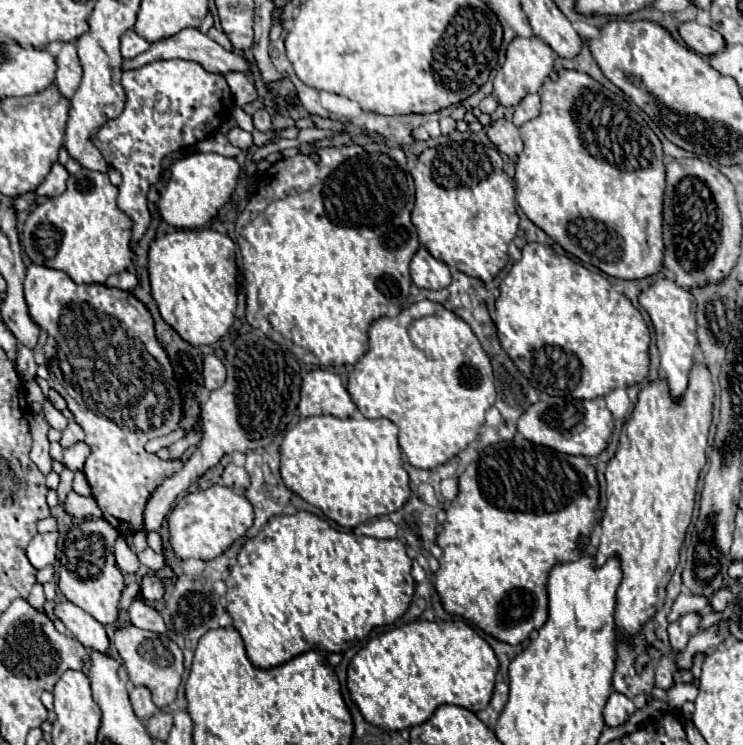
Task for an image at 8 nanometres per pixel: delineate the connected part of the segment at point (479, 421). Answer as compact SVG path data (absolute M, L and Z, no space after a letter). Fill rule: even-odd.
M423 300L399 316L383 316L369 328L369 350L349 374L347 390L367 418L389 418L399 426L399 444L415 468L437 468L467 448L485 424L485 412L495 404L493 368L471 326L445 306Z

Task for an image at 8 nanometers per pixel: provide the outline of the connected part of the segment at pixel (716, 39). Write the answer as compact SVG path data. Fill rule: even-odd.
M695 20L683 22L679 26L679 36L683 38L683 42L689 48L693 48L695 52L699 52L703 56L715 54L725 48L725 40L723 40L723 36L719 36L719 32L715 32L711 26L701 26Z

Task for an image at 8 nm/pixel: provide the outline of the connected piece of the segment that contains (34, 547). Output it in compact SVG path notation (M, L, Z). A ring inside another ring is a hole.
M45 532L37 534L31 544L27 546L27 558L29 562L41 570L57 560L57 542L59 542L59 532Z

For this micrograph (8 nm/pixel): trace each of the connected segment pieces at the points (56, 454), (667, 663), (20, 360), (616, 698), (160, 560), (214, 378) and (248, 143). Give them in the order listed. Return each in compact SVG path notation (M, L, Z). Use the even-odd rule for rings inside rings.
M53 442L53 444L51 444L51 456L53 456L57 462L69 466L73 472L83 470L83 464L85 464L85 460L87 460L89 454L91 454L91 448L89 448L89 444L85 444L85 442L77 442L77 444L73 444L73 446L67 448L67 450L59 448L59 442Z
M663 656L663 660L659 662L659 668L657 668L657 686L659 688L669 690L673 686L673 670L675 670L673 656Z
M19 344L19 356L17 356L17 372L25 382L31 382L37 378L37 364L33 360L33 350L21 344Z
M611 692L609 700L607 700L607 706L605 706L605 710L603 710L605 726L615 728L615 726L625 724L635 710L637 710L635 704L633 704L627 696L623 696L623 694L619 694L619 692Z
M147 548L145 552L139 554L139 562L151 570L163 570L165 568L165 556L163 554L155 554L151 548Z
M205 356L205 368L203 368L203 378L205 378L205 388L215 390L225 384L225 366L217 356Z
M239 126L231 128L229 134L227 134L227 138L229 138L229 142L231 142L233 146L239 146L239 148L243 148L243 150L249 150L249 148L253 146L253 138L251 138L251 134L245 132L245 130L241 130Z

